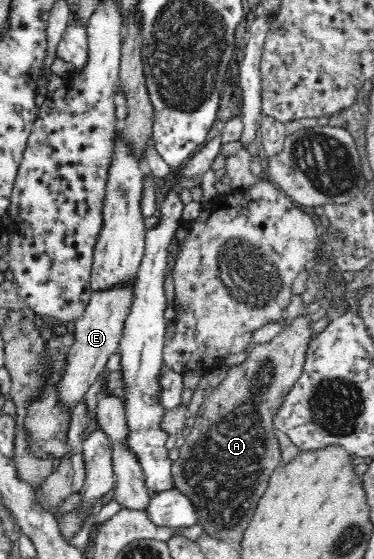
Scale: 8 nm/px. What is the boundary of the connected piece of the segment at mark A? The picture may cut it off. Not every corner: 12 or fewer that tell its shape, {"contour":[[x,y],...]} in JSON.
{"contour":[[310,314],[207,387],[173,462],[210,537],[242,539]]}

